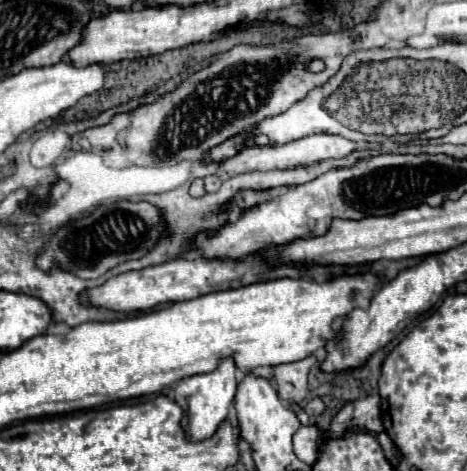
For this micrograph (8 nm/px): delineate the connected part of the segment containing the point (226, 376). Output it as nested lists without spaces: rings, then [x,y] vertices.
[[[225,358],[213,372],[187,376],[187,378],[177,382],[177,386],[175,386],[175,400],[185,412],[183,428],[185,428],[187,436],[191,440],[205,440],[205,438],[213,436],[217,426],[221,424],[221,420],[227,418],[227,412],[229,412],[229,406],[233,402],[235,388],[237,388],[235,370],[237,370],[235,360],[233,358]]]

